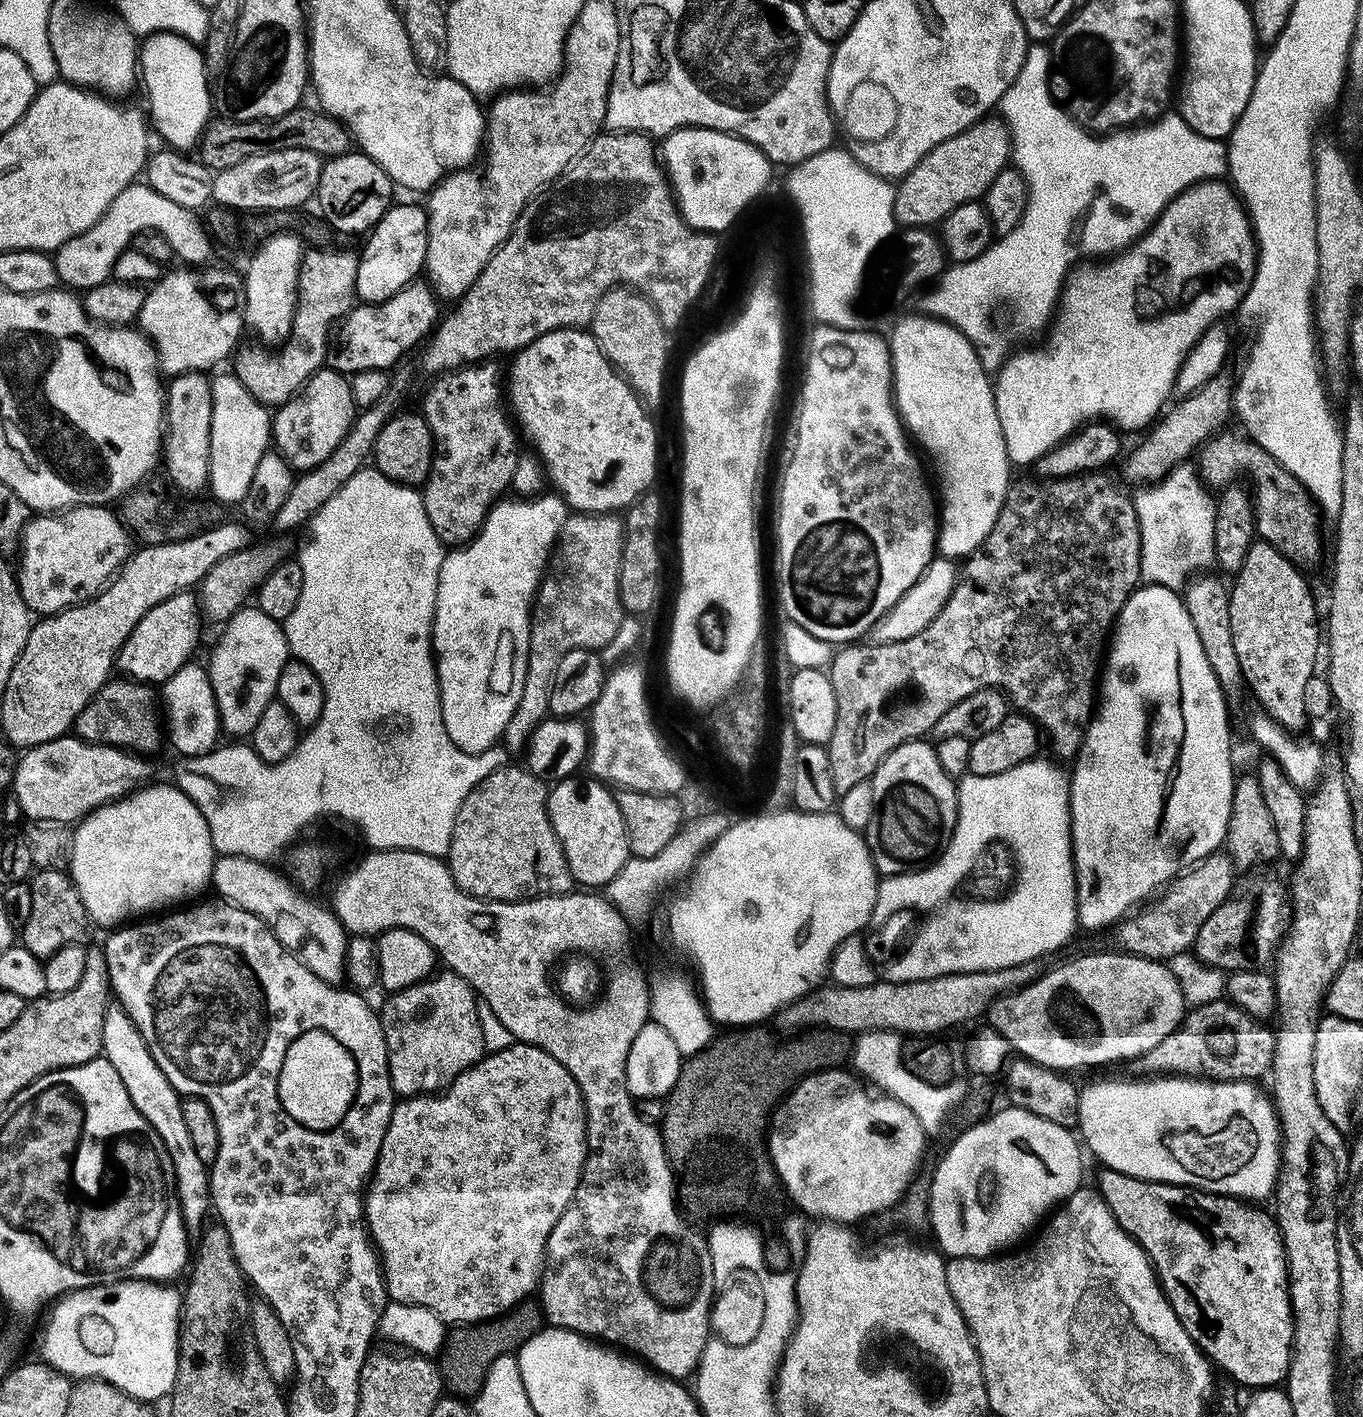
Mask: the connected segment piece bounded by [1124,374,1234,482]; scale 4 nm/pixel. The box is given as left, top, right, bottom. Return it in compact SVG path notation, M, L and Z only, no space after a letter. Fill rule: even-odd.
M1221 374L1210 378L1210 382L1206 382L1206 386L1202 386L1194 394L1177 399L1155 421L1151 427L1152 433L1141 442L1134 452L1129 454L1128 465L1124 468L1125 474L1132 480L1144 480L1140 482L1162 480L1174 467L1183 465L1189 459L1190 456L1188 455L1192 451L1193 455L1205 442L1217 435L1227 425L1224 423L1227 422L1228 416L1230 420L1233 412L1233 377L1230 378L1228 374Z

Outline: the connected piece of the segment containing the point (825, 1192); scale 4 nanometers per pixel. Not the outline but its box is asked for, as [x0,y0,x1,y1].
[767,1067,928,1226]

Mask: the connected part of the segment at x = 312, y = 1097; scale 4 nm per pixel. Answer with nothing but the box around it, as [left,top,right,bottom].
[274,1026,372,1142]

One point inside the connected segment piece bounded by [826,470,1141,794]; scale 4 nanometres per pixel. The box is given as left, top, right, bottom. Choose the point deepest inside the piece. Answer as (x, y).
(1048, 582)

